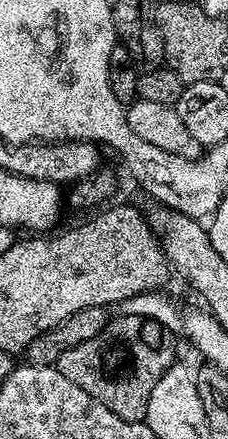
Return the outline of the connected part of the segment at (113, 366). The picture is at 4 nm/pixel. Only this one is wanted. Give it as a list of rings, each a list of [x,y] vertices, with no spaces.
[[[136,315],[115,318],[96,339],[88,339],[88,343],[80,343],[80,347],[64,351],[56,367],[64,379],[72,379],[76,387],[88,391],[92,399],[104,403],[104,407],[120,415],[120,419],[145,422],[152,387],[156,387],[160,375],[176,361],[174,341],[170,338],[173,336],[155,321]]]

